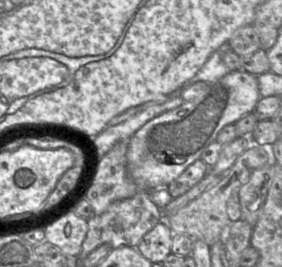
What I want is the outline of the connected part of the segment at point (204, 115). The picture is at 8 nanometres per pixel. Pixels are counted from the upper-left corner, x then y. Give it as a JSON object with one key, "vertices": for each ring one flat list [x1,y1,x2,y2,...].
{"vertices":[[231,71,207,88,195,99,184,101,182,105,154,117,128,141,127,170,129,177,141,191,153,191,167,186,179,177,192,163,201,159,203,151,216,141,218,133,229,124,234,124,243,116,253,113,261,97,257,76,246,71]]}

